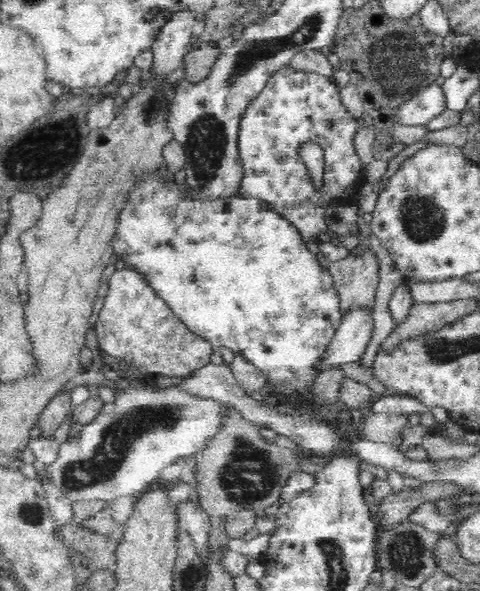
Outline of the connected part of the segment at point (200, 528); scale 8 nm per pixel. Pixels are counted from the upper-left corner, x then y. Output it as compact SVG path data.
M186 497L180 501L175 511L177 517L177 527L188 531L196 542L196 548L200 551L200 556L204 557L205 565L207 561L207 541L208 532L211 528L209 513L196 501L188 501Z

